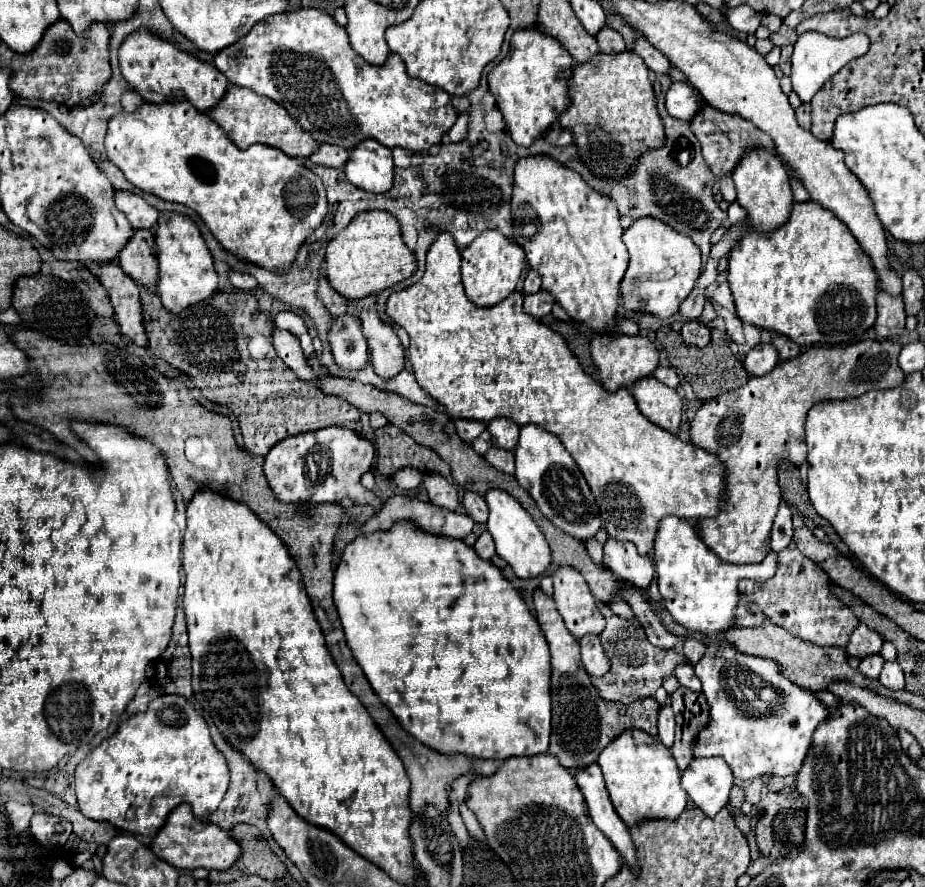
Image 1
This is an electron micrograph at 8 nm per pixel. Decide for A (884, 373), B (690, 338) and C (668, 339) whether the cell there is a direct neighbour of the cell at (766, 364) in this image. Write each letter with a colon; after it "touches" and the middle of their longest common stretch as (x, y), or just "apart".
A: touches (766, 373)
B: apart
C: touches (744, 368)

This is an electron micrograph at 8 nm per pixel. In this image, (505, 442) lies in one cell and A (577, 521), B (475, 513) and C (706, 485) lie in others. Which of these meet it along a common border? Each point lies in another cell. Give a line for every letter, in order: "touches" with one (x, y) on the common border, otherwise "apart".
A: touches (518, 438)
B: apart
C: touches (506, 418)

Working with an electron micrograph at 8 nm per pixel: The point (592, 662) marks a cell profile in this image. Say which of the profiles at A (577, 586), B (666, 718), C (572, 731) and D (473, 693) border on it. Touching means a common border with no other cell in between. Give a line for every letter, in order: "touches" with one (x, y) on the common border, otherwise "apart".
A: touches (588, 635)
B: apart
C: touches (581, 660)
D: apart

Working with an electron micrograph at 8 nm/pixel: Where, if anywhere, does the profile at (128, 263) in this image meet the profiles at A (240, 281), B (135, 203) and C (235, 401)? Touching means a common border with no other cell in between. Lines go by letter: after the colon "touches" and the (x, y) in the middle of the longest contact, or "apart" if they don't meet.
A: apart
B: touches (143, 228)
C: touches (148, 288)

